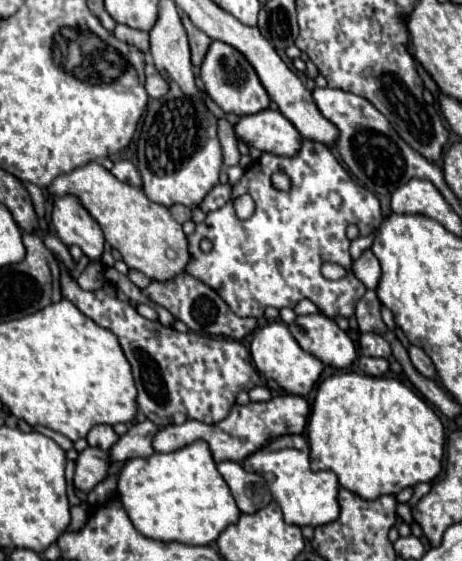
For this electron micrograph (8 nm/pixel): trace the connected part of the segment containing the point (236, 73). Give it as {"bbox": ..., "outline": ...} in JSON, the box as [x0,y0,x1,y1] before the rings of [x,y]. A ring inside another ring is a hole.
{"bbox":[200,41,270,115],"outline":[[[212,41],[204,63],[200,67],[200,79],[206,85],[208,95],[216,101],[216,105],[224,111],[224,113],[236,113],[236,115],[252,115],[252,113],[260,113],[264,109],[268,109],[270,99],[266,89],[262,87],[260,79],[256,77],[256,71],[252,69],[252,65],[230,45],[222,43],[222,41]]]}

